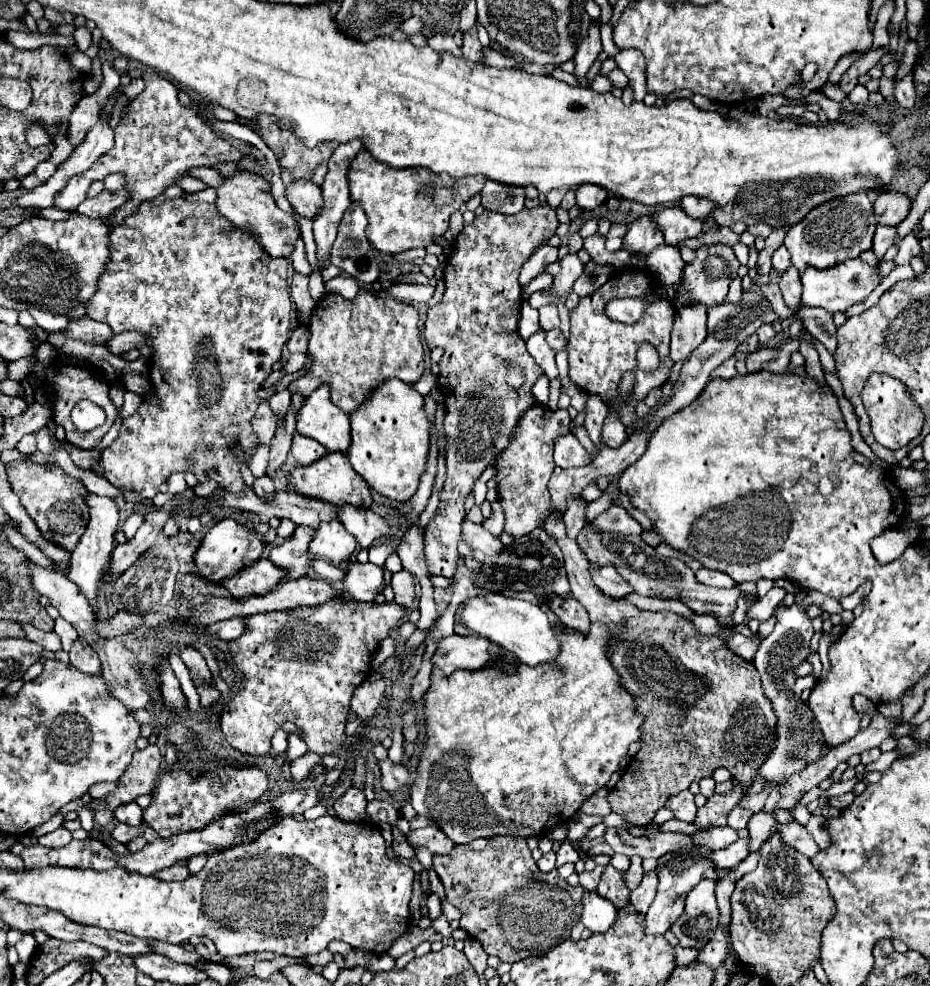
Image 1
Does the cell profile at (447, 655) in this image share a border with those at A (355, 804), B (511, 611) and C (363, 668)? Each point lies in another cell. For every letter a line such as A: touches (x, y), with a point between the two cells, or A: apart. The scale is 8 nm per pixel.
A: apart
B: touches (480, 635)
C: apart

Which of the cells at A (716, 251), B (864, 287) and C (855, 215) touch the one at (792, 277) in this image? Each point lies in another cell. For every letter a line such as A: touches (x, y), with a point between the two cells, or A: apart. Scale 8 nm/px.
A: apart
B: touches (801, 286)
C: touches (796, 268)

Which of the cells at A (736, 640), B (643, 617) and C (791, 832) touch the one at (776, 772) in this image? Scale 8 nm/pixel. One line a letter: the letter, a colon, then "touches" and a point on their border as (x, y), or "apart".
A: touches (757, 649)
B: touches (773, 712)
C: apart

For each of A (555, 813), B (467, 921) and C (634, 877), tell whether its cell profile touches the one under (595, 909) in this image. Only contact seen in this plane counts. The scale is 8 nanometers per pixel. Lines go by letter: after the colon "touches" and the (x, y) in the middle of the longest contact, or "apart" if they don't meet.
A: apart
B: touches (582, 905)
C: apart

